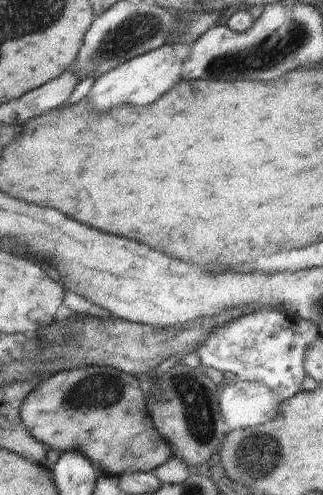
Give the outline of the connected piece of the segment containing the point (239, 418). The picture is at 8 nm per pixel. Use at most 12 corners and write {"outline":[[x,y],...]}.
{"outline":[[225,382],[230,431],[266,423],[282,401],[261,383]]}

